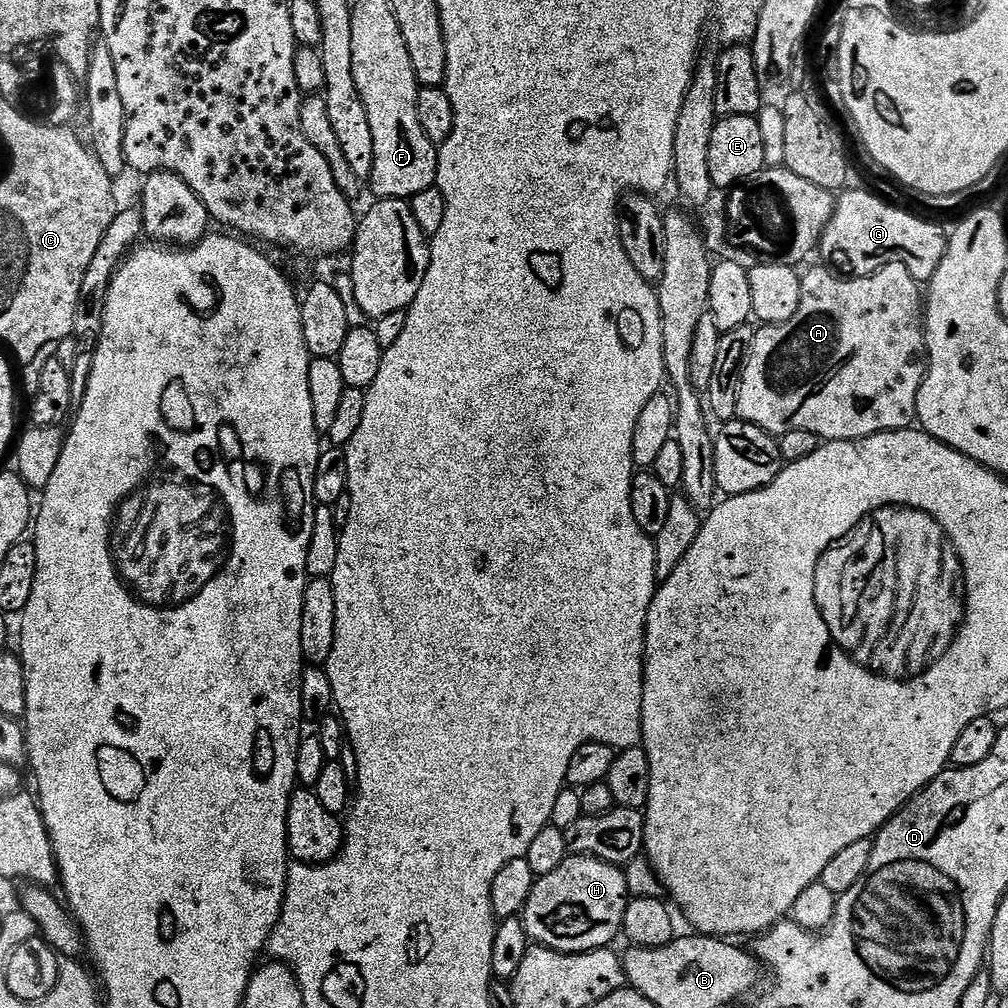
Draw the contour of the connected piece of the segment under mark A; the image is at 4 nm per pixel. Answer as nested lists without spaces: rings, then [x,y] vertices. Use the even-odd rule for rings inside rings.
[[[886,264],[870,276],[853,276],[841,278],[833,274],[827,267],[812,268],[800,277],[802,286],[802,302],[798,302],[798,314],[790,318],[790,322],[781,324],[765,324],[756,328],[754,346],[750,346],[750,358],[742,374],[742,386],[738,394],[736,415],[747,424],[758,426],[777,438],[786,435],[790,430],[810,430],[810,434],[819,436],[821,441],[829,440],[864,440],[879,432],[897,432],[903,428],[913,427],[916,420],[916,403],[918,390],[924,384],[928,345],[924,335],[925,305],[922,303],[921,285],[901,264]]]

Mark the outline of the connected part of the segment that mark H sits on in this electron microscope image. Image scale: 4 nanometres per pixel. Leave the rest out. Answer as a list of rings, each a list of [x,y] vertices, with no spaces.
[[[569,855],[568,859],[550,874],[539,877],[526,902],[522,919],[528,932],[529,941],[537,945],[553,948],[556,952],[589,952],[595,948],[607,948],[615,936],[621,935],[624,915],[629,902],[628,880],[623,867],[608,864],[593,856]]]

